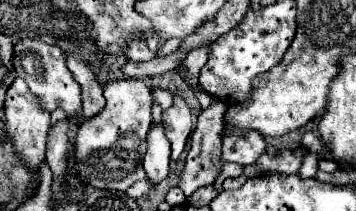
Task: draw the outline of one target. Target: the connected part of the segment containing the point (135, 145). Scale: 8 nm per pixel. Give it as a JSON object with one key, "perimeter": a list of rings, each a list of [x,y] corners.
{"perimeter":[[[110,80],[104,86],[106,106],[92,118],[86,118],[78,124],[74,138],[74,170],[84,182],[84,186],[92,188],[108,188],[108,190],[128,190],[134,182],[146,178],[142,168],[142,160],[146,154],[146,134],[152,124],[152,90],[142,80]]]}

